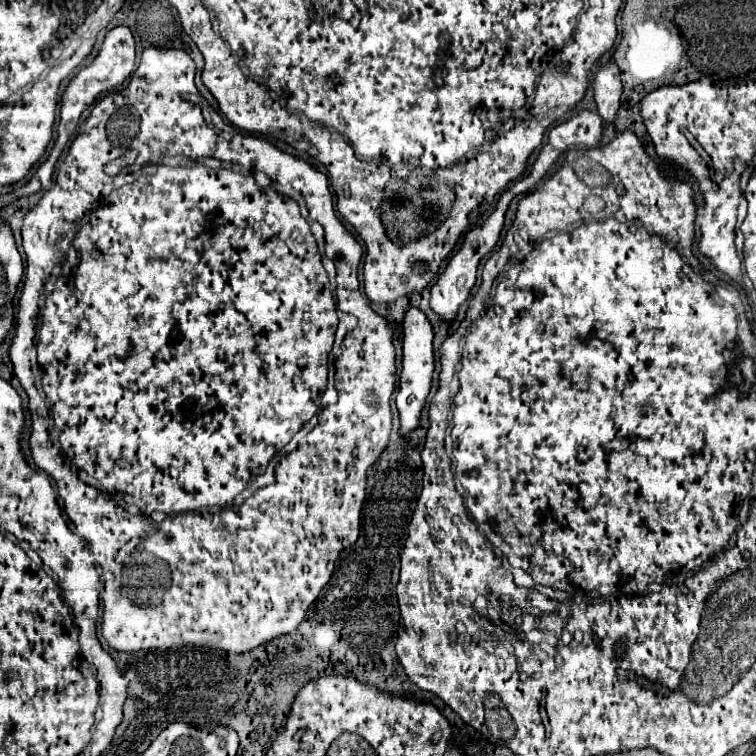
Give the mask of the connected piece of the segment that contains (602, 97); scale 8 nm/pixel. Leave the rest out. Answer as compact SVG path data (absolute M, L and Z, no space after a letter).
M610 63L602 67L594 79L594 101L598 105L598 115L602 117L604 125L614 123L622 95L622 81L620 69Z

